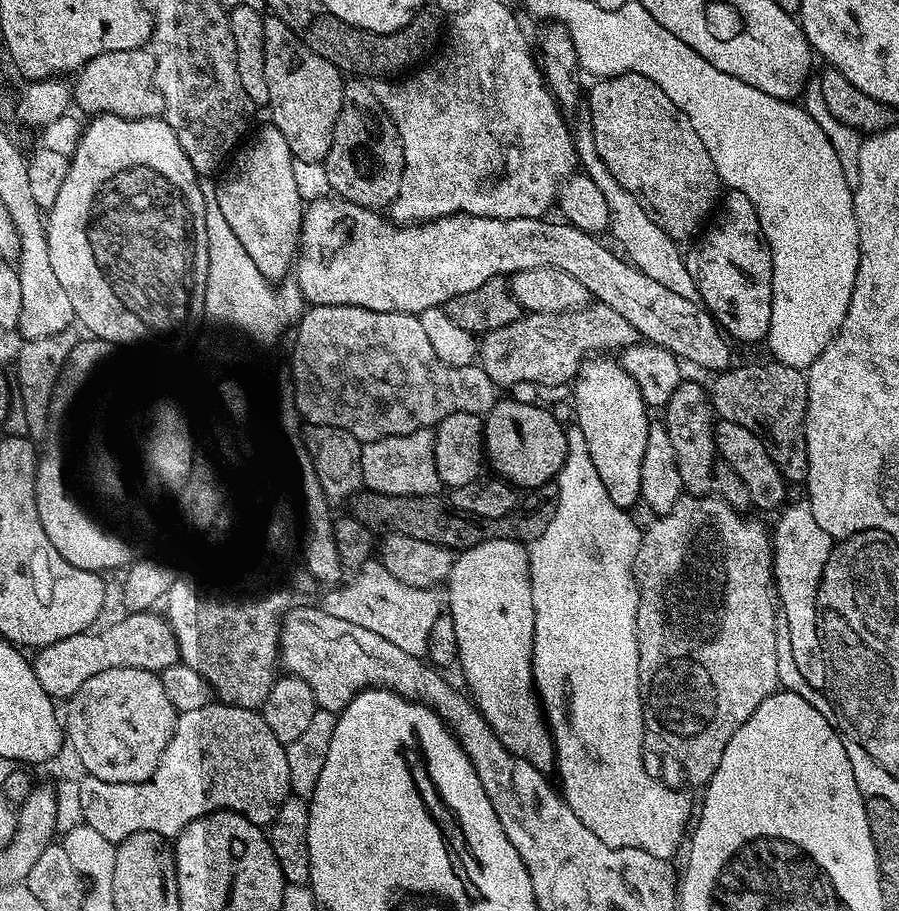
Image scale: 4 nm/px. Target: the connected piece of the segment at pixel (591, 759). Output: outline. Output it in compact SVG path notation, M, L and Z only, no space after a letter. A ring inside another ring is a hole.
M575 426L567 429L568 453L564 459L564 466L556 476L555 483L560 484L560 493L555 493L556 516L546 527L546 532L540 538L530 544L528 557L530 558L530 578L532 579L532 597L534 598L534 650L532 651L532 680L536 684L535 691L542 701L543 711L555 745L555 771L560 771L559 787L570 810L582 820L583 825L595 833L600 832L608 844L640 844L640 848L652 848L652 852L679 853L682 848L680 839L685 839L686 829L689 827L688 818L694 810L688 806L688 800L684 796L672 796L672 792L664 792L657 789L656 784L648 782L648 776L640 772L640 756L636 756L636 744L646 744L640 738L644 727L644 705L640 699L640 655L638 654L638 634L636 633L636 615L640 605L640 591L636 585L634 570L634 558L638 554L638 546L642 535L641 525L636 525L631 520L625 509L612 501L606 486L598 478L598 470L594 468L594 458L590 458L590 446L586 446L586 434ZM604 656L612 656L612 664L604 660ZM612 720L624 720L624 736L612 736Z

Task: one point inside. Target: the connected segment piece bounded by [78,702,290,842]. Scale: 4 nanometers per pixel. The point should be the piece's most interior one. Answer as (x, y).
(222, 758)

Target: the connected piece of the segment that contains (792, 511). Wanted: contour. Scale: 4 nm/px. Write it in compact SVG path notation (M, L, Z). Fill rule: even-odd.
M807 502L791 504L789 503L779 513L781 516L780 521L776 524L776 532L774 528L770 536L772 541L772 575L779 605L785 606L788 610L789 623L792 624L792 629L786 633L786 639L788 639L787 655L788 652L792 655L792 664L796 667L796 672L801 676L800 680L804 684L808 682L820 684L820 680L824 680L824 664L820 664L820 648L816 648L816 628L813 628L812 602L816 577L820 576L820 566L832 543L825 539L823 532L820 532L812 508Z

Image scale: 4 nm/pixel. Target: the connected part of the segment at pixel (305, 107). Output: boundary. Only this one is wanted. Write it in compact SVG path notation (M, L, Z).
M271 14L264 16L264 73L266 86L263 91L268 95L268 108L272 111L271 127L282 130L282 138L286 138L286 146L290 146L293 157L305 162L324 161L332 145L336 119L342 110L345 77L333 64L326 62L322 54L314 54L307 42L293 28L286 26L282 18Z

